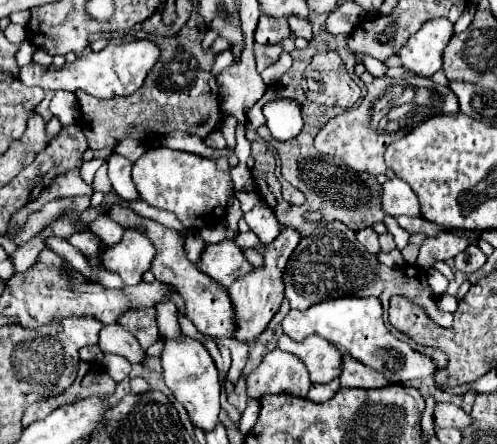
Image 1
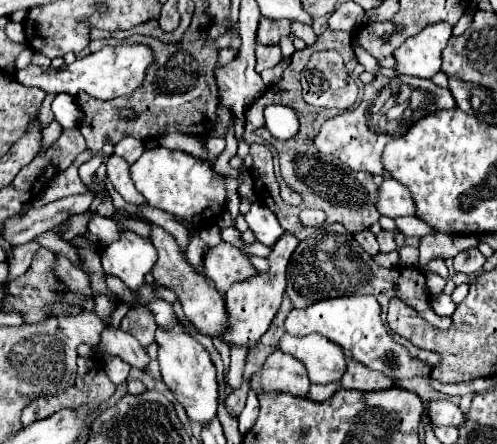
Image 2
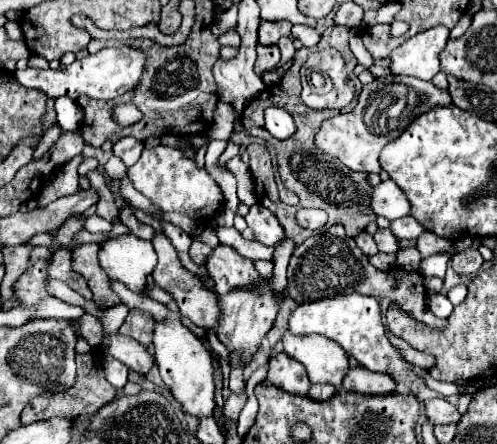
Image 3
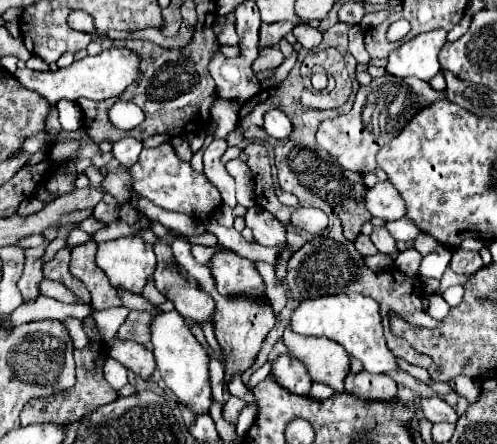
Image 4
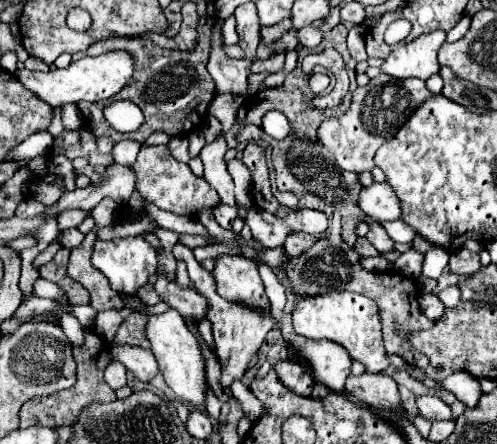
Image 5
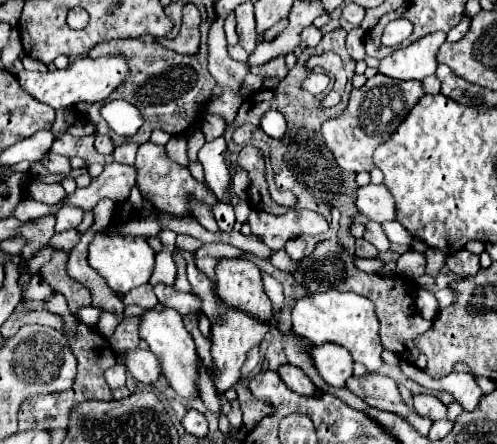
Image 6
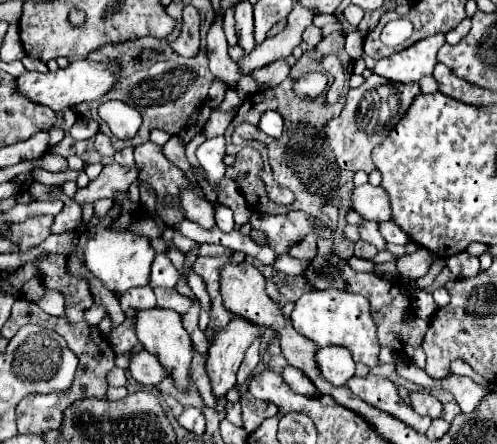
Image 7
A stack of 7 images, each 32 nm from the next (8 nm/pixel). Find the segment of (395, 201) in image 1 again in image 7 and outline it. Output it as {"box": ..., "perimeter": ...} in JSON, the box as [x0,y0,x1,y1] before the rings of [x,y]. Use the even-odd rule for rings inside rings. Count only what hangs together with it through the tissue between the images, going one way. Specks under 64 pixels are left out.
{"box":[352,184,392,222],"perimeter":[[[372,184],[356,186],[352,192],[352,206],[366,220],[374,220],[374,222],[392,220],[390,196],[382,186],[372,186]]]}

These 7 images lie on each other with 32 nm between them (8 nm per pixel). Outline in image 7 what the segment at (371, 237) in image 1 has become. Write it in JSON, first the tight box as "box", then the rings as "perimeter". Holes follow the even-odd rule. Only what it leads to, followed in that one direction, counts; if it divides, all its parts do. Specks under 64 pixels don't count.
{"box":[354,240,378,260],"perimeter":[[[358,240],[358,242],[356,242],[356,250],[354,250],[354,256],[356,256],[356,258],[372,260],[376,254],[378,254],[378,250],[376,250],[372,244],[368,244],[368,242],[364,242],[364,240]]]}

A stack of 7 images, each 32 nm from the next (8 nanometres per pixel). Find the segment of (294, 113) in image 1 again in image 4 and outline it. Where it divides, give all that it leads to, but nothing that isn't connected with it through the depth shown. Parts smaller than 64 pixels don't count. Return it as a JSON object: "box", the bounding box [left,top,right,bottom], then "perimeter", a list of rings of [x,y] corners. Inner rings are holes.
{"box":[264,108,294,140],"perimeter":[[[272,108],[264,116],[264,130],[276,140],[284,140],[284,138],[288,138],[292,134],[294,126],[292,126],[290,118],[282,110]]]}

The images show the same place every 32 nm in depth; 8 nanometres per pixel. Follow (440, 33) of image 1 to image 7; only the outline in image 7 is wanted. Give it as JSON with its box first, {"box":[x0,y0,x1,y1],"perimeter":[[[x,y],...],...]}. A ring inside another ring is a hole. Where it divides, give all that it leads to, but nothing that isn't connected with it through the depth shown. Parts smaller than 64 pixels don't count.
{"box":[372,34,444,82],"perimeter":[[[444,34],[428,36],[388,58],[382,58],[372,68],[376,74],[390,78],[394,82],[418,82],[424,76],[430,76],[436,66],[436,52],[444,44]]]}

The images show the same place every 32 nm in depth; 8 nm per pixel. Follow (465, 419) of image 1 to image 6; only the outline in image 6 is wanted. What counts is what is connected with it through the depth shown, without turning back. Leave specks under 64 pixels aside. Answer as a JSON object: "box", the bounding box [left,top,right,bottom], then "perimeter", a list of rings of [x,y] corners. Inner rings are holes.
{"box":[414,394,448,420],"perimeter":[[[430,394],[414,396],[414,408],[420,416],[426,416],[430,420],[444,420],[448,416],[446,404],[442,404],[436,396],[430,396]]]}

